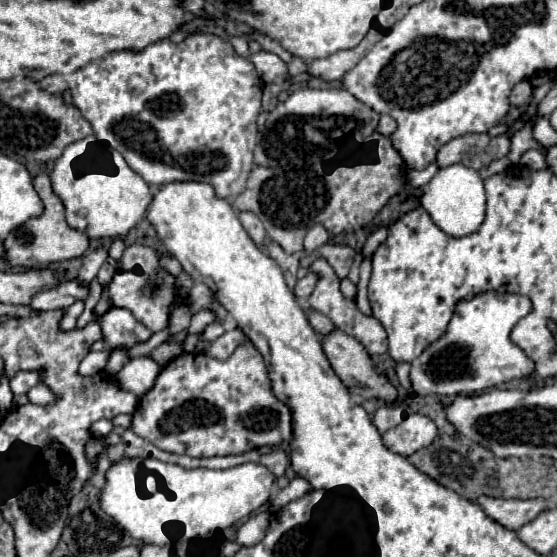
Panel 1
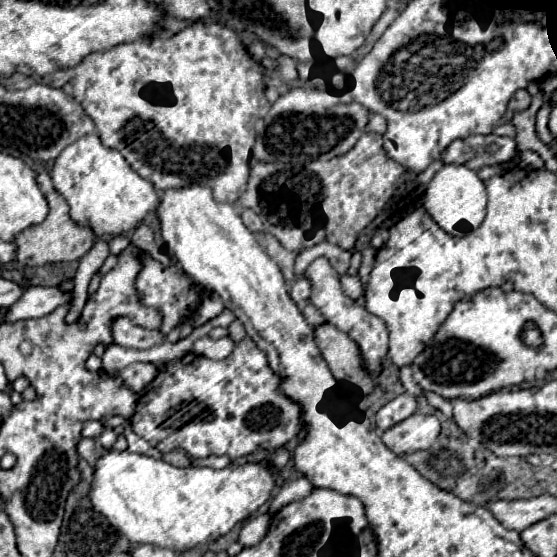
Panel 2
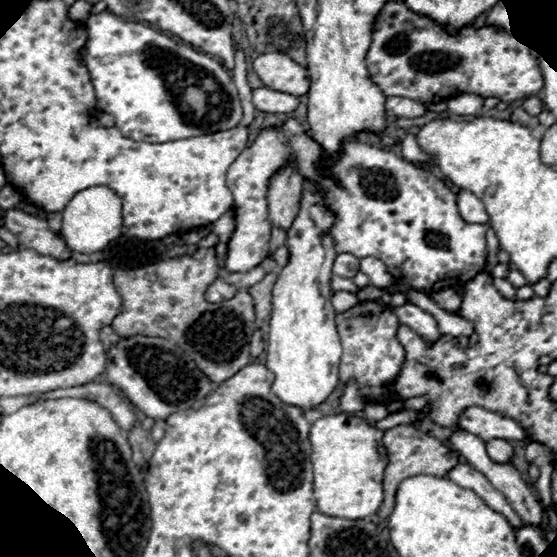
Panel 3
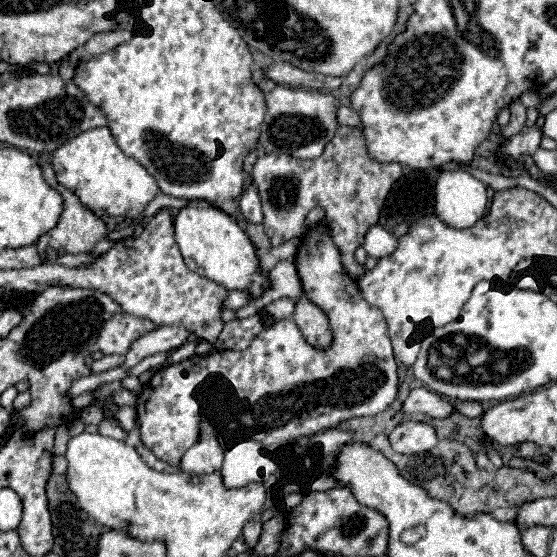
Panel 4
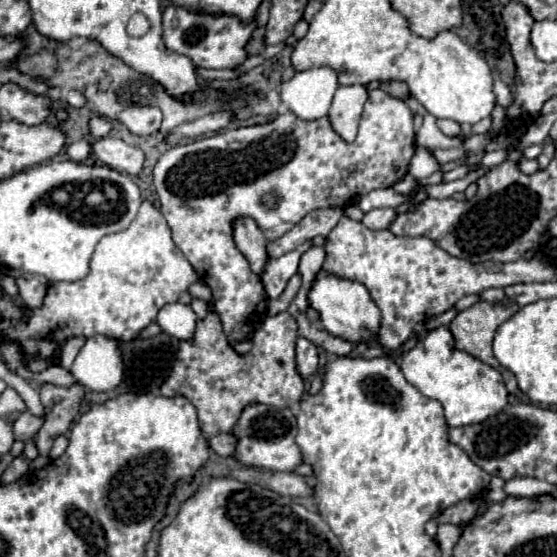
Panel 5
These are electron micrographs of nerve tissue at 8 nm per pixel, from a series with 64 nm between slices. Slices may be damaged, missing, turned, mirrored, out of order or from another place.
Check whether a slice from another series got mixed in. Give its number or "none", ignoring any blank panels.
none

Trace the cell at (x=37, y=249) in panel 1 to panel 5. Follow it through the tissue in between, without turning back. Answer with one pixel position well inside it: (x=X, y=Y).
(x=473, y=328)

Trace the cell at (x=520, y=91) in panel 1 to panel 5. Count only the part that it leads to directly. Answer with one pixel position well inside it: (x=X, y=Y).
(x=60, y=404)

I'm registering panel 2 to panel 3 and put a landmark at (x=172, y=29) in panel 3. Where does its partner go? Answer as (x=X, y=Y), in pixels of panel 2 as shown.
(x=523, y=395)

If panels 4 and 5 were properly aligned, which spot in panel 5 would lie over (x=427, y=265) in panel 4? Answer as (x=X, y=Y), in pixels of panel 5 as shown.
(x=130, y=295)

